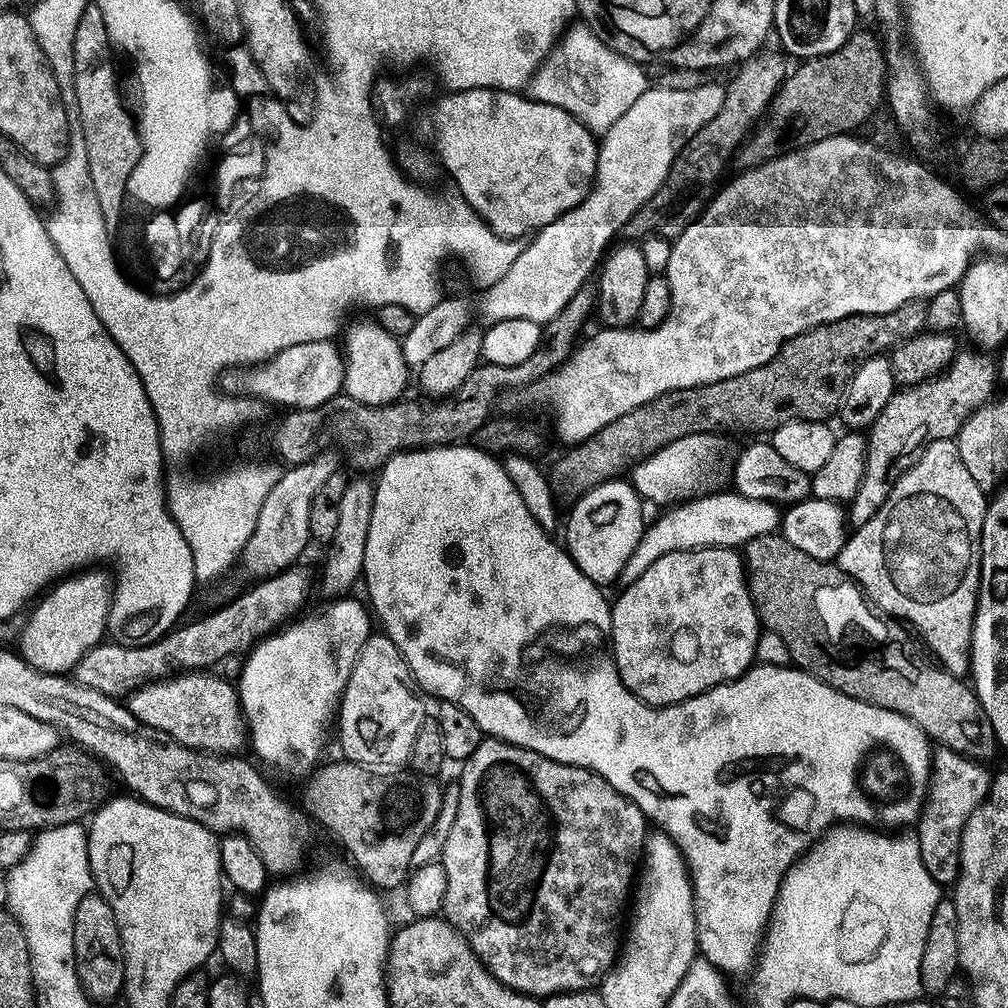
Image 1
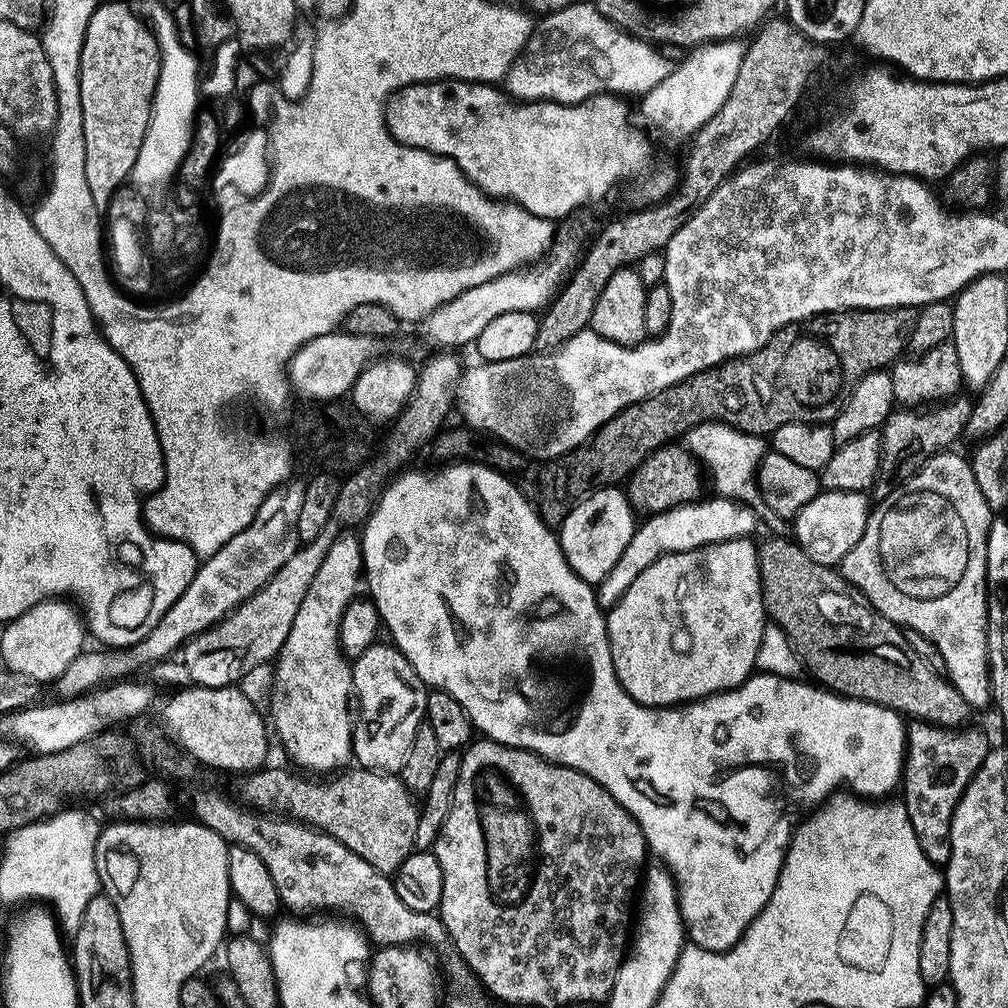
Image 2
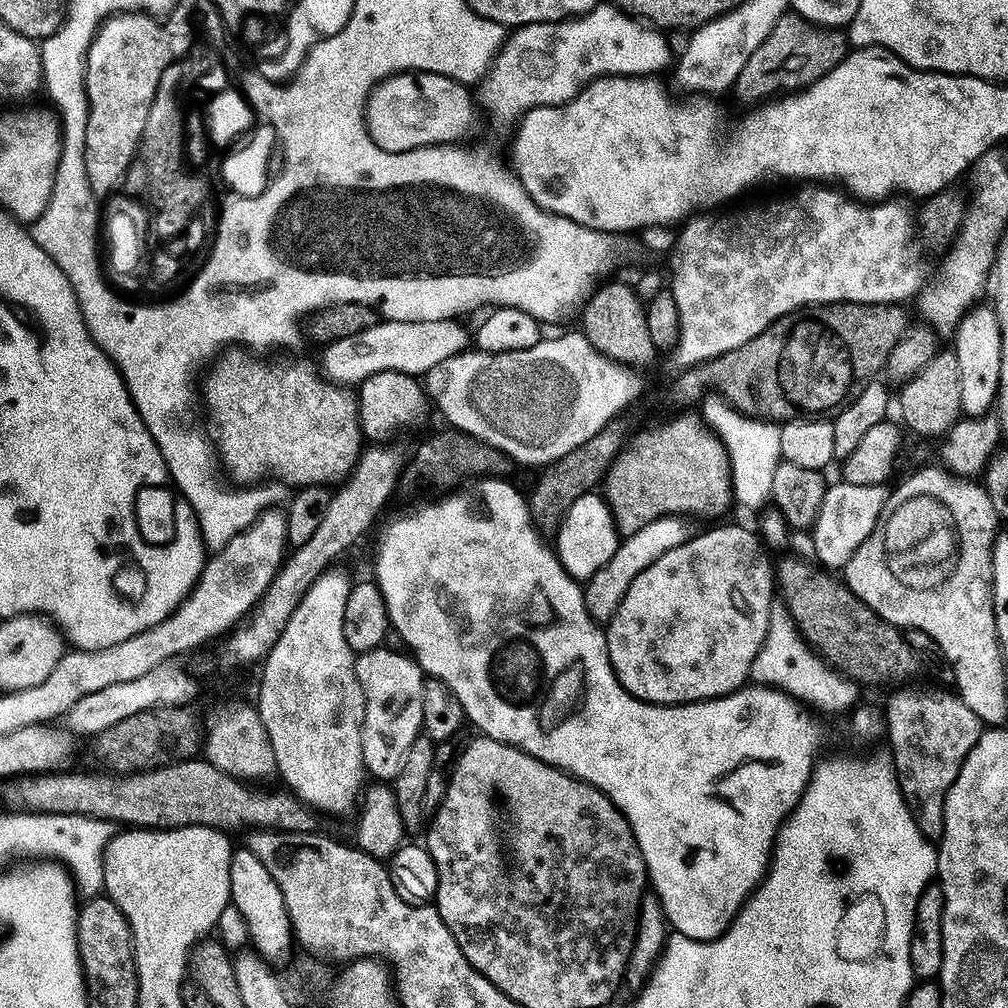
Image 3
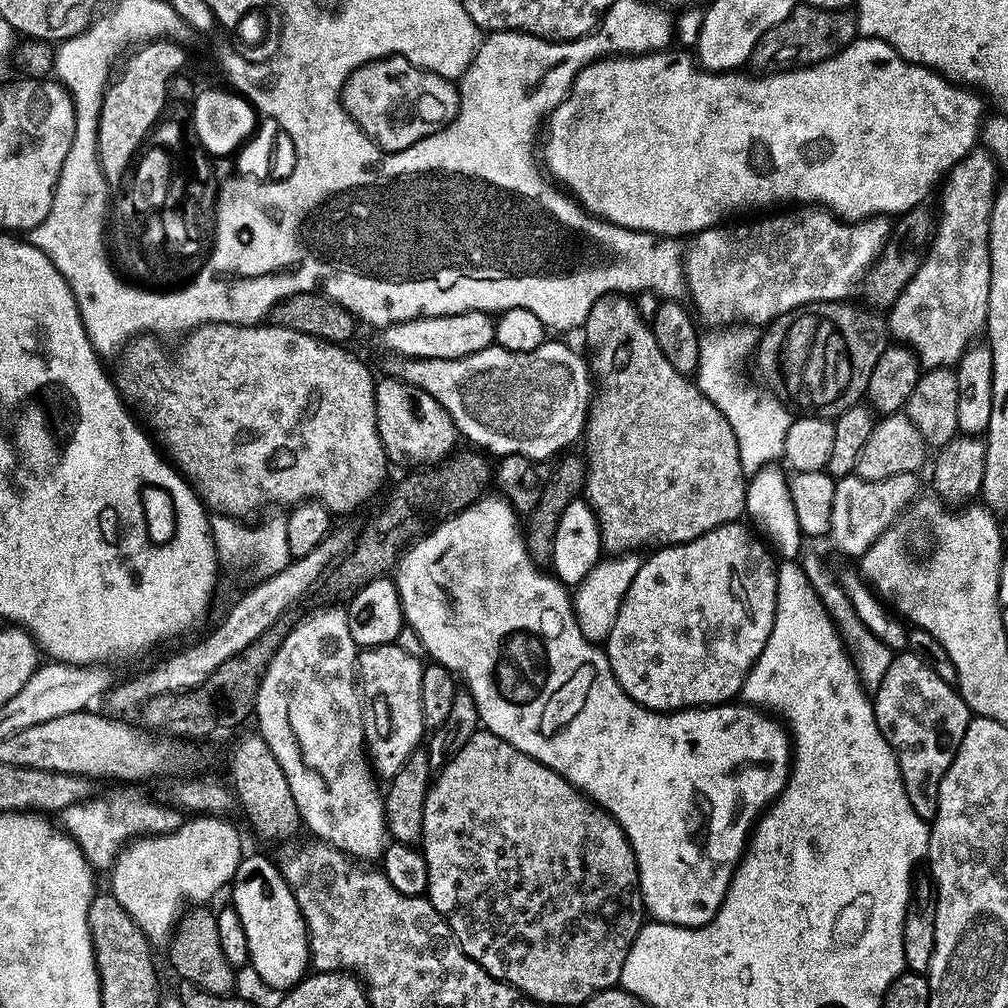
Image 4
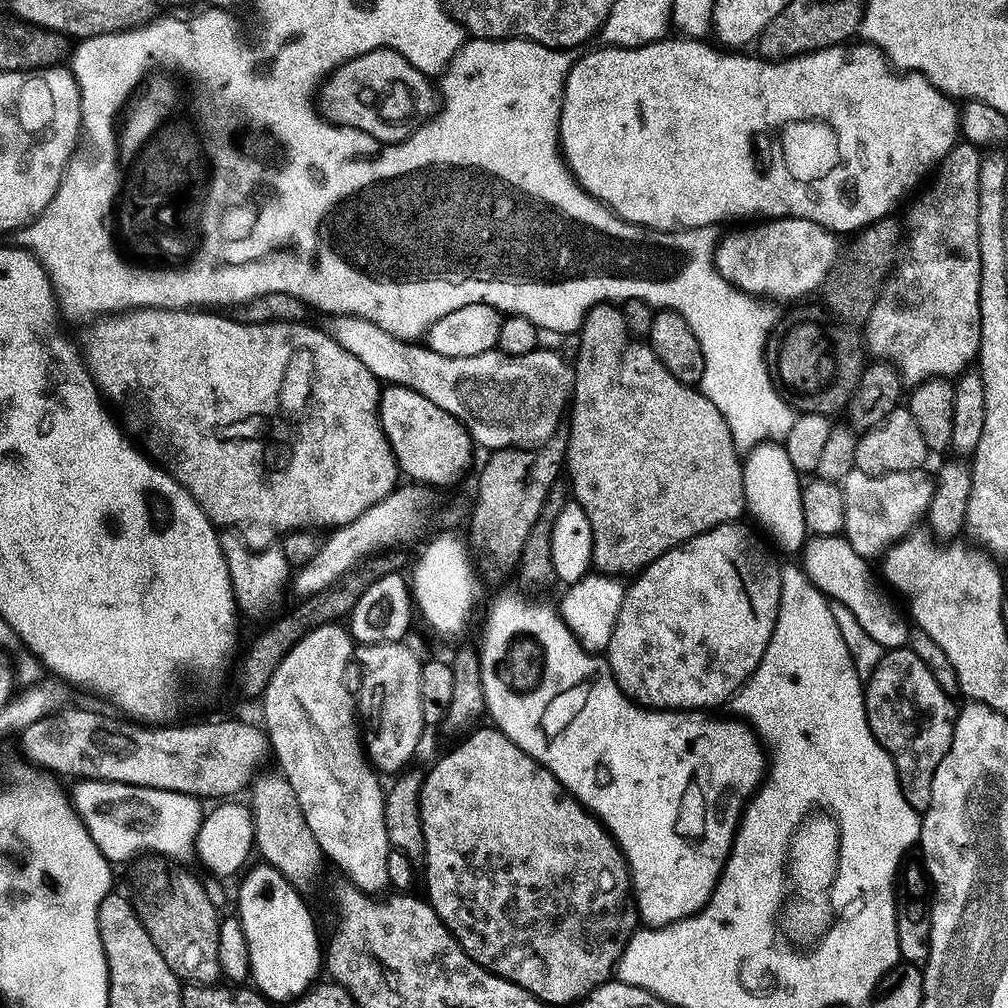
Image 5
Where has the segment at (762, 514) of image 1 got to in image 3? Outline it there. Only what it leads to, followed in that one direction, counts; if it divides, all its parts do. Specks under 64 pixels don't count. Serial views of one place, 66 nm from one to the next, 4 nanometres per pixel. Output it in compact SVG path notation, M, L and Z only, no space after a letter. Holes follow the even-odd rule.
M662 516L643 525L634 534L623 537L617 545L610 562L602 566L591 576L584 586L584 601L587 603L588 612L597 622L610 620L617 612L622 598L629 589L634 578L646 567L652 565L662 556L676 546L680 546L691 539L691 524L687 519L678 516Z

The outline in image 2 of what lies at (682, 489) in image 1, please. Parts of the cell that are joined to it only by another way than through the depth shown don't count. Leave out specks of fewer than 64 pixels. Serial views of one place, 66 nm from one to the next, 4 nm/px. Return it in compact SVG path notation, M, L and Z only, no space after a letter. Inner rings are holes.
M704 421L690 429L684 437L684 444L688 451L706 467L707 473L709 470L714 492L719 497L737 500L753 507L759 523L763 528L765 526L769 535L776 538L786 538L791 535L792 526L789 519L770 510L768 504L761 500L762 493L756 475L761 461L768 452L768 444L763 437L748 435L720 421Z

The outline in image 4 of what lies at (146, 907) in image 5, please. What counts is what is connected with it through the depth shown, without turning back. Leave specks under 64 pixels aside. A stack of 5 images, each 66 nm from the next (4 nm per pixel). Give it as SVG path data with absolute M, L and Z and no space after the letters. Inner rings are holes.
M196 906L185 911L176 925L170 943L167 945L168 958L179 979L192 983L202 991L208 991L212 996L231 997L236 988L237 969L222 954L221 939L218 938L217 913L208 906Z

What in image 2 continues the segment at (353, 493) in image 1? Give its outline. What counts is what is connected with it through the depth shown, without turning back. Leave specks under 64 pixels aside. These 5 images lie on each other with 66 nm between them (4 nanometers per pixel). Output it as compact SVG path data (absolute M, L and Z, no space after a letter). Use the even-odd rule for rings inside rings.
M343 532L333 539L330 550L326 550L326 558L322 558L322 566L318 566L318 574L314 574L314 582L310 582L306 598L302 598L302 607L294 617L294 626L290 626L290 634L274 664L277 692L272 700L270 724L274 729L275 739L276 736L280 739L280 744L288 751L289 758L297 764L295 767L308 774L332 774L343 769L353 759L352 664L340 646L340 619L349 604L357 599L356 587L361 587L362 584L364 550L361 537L357 533L355 536L352 532Z

